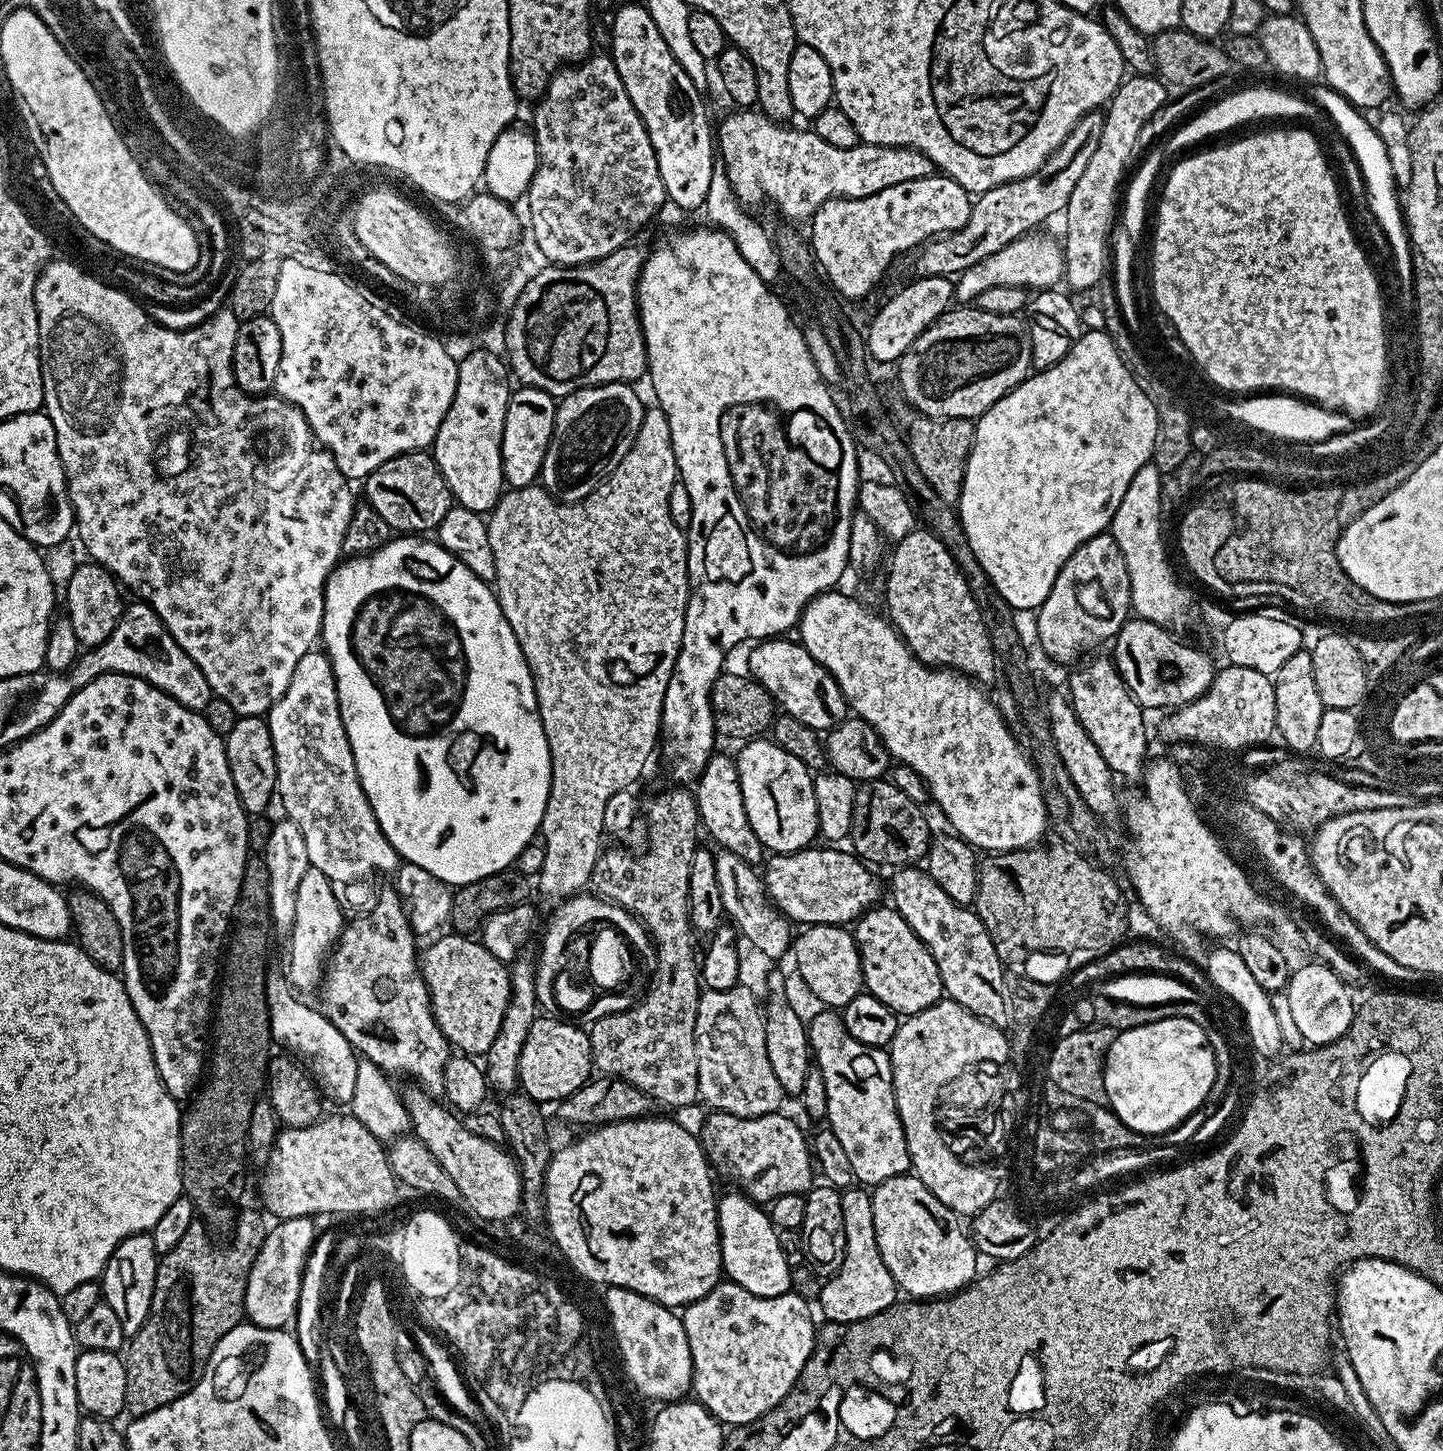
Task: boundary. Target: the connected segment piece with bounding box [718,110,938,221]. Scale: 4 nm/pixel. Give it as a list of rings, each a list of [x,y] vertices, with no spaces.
[[[732,110],[721,124],[718,124],[718,156],[722,161],[732,192],[737,201],[744,206],[760,204],[764,196],[784,216],[792,220],[807,221],[827,200],[857,200],[870,194],[878,194],[898,182],[910,182],[918,178],[935,176],[938,165],[935,160],[919,152],[917,148],[902,146],[882,146],[863,142],[839,148],[822,142],[815,130],[803,132],[800,128],[787,128],[784,122],[777,122],[759,110]]]

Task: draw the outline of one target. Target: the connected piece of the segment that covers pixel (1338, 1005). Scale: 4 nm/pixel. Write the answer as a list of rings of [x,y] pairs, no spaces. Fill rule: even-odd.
[[[1321,962],[1304,964],[1293,971],[1288,977],[1286,993],[1289,996],[1291,1015],[1299,1033],[1309,1045],[1319,1046],[1329,1044],[1346,1034],[1350,1030],[1350,1022],[1354,1015],[1353,993],[1340,980],[1337,973],[1328,965]]]

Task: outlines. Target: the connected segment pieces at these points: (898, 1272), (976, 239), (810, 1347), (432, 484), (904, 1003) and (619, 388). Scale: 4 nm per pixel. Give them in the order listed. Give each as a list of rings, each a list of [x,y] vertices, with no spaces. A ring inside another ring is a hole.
[[[905,1174],[895,1176],[886,1182],[875,1185],[870,1192],[872,1198],[872,1209],[874,1210],[874,1234],[878,1238],[878,1250],[882,1254],[882,1262],[886,1262],[886,1266],[890,1270],[890,1274],[894,1278],[897,1289],[901,1293],[907,1294],[912,1298],[943,1298],[951,1296],[954,1292],[959,1292],[962,1288],[967,1288],[978,1275],[976,1269],[976,1260],[978,1261],[978,1253],[970,1239],[969,1233],[962,1225],[961,1217],[955,1212],[951,1212],[946,1206],[942,1206],[942,1202],[938,1202],[938,1198],[934,1198],[934,1194],[930,1194],[930,1190],[926,1190],[926,1186],[914,1174]]]
[[[1100,110],[1083,116],[1074,126],[1074,130],[1070,130],[1067,138],[1060,143],[1059,148],[1052,153],[1052,157],[1033,176],[1023,176],[979,193],[972,201],[966,226],[937,236],[919,249],[917,273],[920,276],[955,277],[974,266],[974,262],[982,262],[982,258],[998,254],[998,250],[1010,246],[1010,242],[1014,242],[1018,237],[1035,233],[1039,229],[1036,227],[1046,223],[1051,216],[1059,217],[1070,202],[1078,178],[1085,172],[1094,150],[1098,148],[1104,117],[1105,113]]]
[[[721,1282],[714,1290],[710,1290],[710,1294],[706,1294],[706,1298],[683,1309],[682,1319],[692,1359],[691,1391],[721,1425],[751,1424],[770,1411],[787,1392],[792,1391],[798,1374],[802,1374],[802,1366],[806,1366],[816,1345],[818,1328],[812,1325],[808,1303],[805,1297],[791,1290],[784,1296],[766,1298],[750,1294],[737,1284]]]
[[[427,451],[403,452],[378,466],[362,481],[363,499],[374,510],[378,510],[378,518],[390,526],[396,534],[428,534],[436,530],[448,511],[454,505],[452,492],[448,489],[446,478],[436,464],[436,457]]]
[[[873,906],[855,921],[854,935],[860,951],[864,988],[891,1012],[907,1018],[934,1006],[945,995],[938,966],[928,947],[910,930],[906,918],[891,906]]]
[[[625,382],[622,384],[600,384],[597,388],[579,388],[576,392],[571,392],[568,396],[563,397],[556,406],[556,425],[552,431],[552,441],[546,450],[546,458],[542,462],[542,470],[540,471],[538,480],[539,483],[549,492],[555,496],[557,500],[566,504],[576,504],[580,500],[587,498],[592,493],[593,486],[600,483],[604,477],[611,474],[618,466],[618,462],[622,462],[622,458],[626,458],[626,454],[630,450],[630,446],[636,440],[636,435],[640,429],[640,423],[644,417],[644,410],[646,407],[645,401],[640,401],[640,396],[635,392],[631,383]]]

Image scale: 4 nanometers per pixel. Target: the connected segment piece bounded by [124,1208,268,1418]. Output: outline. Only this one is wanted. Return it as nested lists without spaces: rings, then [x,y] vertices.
[[[248,1208],[237,1215],[234,1231],[230,1236],[232,1244],[226,1245],[225,1248],[211,1240],[213,1237],[206,1231],[203,1223],[193,1222],[190,1230],[186,1230],[186,1235],[178,1241],[178,1246],[174,1246],[174,1250],[165,1252],[159,1257],[150,1314],[138,1330],[138,1334],[130,1337],[126,1344],[128,1356],[126,1355],[124,1360],[126,1366],[124,1406],[129,1417],[145,1416],[174,1402],[180,1396],[185,1396],[203,1374],[214,1346],[223,1336],[230,1334],[234,1326],[238,1326],[245,1319],[246,1282],[254,1258],[258,1258],[258,1250],[268,1236],[268,1228],[266,1223],[264,1224],[265,1217],[257,1212]]]

